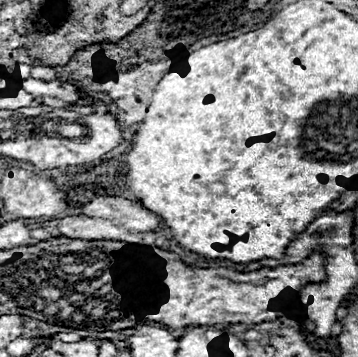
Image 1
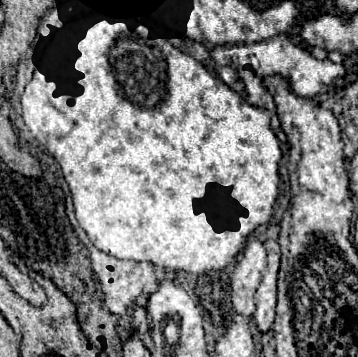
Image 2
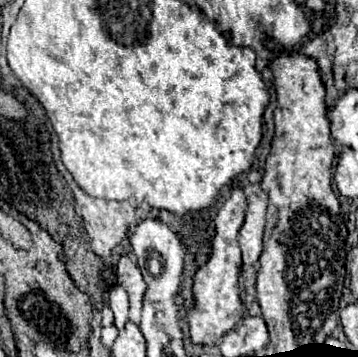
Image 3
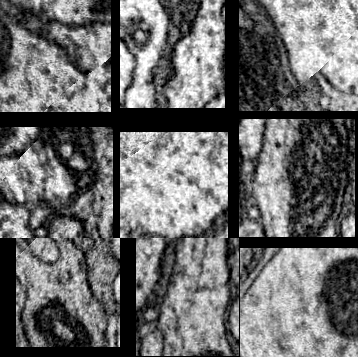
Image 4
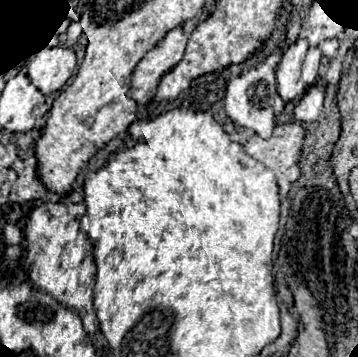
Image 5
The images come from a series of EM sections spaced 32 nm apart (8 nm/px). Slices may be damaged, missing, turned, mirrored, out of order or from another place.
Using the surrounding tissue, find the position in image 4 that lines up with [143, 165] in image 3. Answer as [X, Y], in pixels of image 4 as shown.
[137, 197]

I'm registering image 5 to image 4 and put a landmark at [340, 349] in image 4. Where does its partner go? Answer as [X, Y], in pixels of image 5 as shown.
[186, 295]

